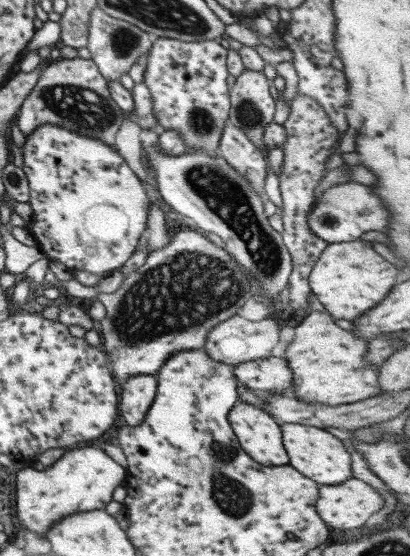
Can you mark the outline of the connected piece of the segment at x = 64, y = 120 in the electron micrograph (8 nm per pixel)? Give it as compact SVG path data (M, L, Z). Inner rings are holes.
M60 58L49 61L34 88L23 100L16 120L26 137L40 125L51 124L87 137L98 137L116 149L116 133L125 120L121 111L108 90L108 81L91 58Z

